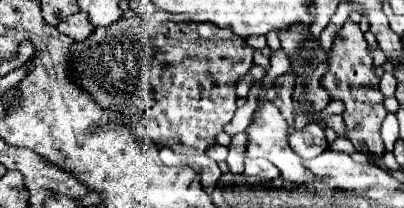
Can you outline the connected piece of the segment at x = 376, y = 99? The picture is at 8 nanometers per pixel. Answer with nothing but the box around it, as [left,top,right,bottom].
[321,19,387,156]

